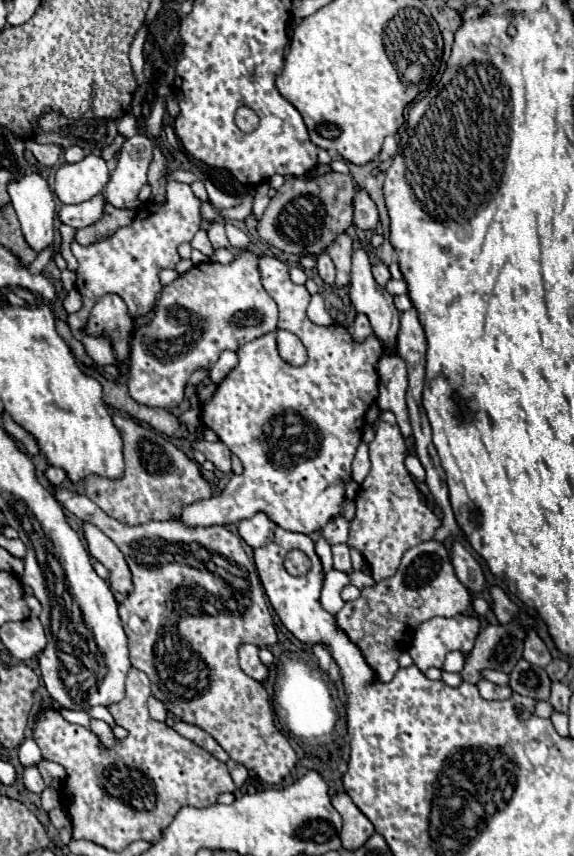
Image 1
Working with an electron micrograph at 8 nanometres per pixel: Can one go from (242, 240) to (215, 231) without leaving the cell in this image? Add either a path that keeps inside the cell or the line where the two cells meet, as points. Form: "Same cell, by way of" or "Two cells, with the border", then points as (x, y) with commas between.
Two cells, with the border (223, 224), (226, 232), (226, 237), (229, 241), (230, 248)

